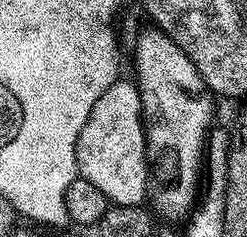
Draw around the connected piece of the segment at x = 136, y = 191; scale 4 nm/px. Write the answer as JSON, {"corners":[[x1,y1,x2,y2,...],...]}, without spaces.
{"corners":[[119,80,92,104,84,128,76,140,76,164,81,178,104,192,107,203,137,206,148,198,146,128,142,121,138,87,133,81]]}

